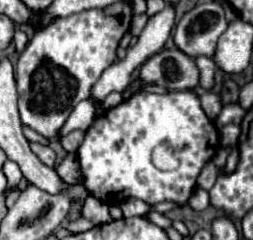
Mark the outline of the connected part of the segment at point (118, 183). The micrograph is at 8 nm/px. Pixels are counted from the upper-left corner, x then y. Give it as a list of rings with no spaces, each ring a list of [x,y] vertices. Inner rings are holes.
[[[194,90],[152,94],[138,92],[98,116],[86,132],[76,156],[80,160],[84,188],[106,204],[120,204],[126,198],[140,198],[148,204],[174,202],[184,206],[196,188],[196,178],[220,146],[218,130],[204,114]],[[168,142],[178,158],[178,168],[164,172],[152,162],[152,150]]]

